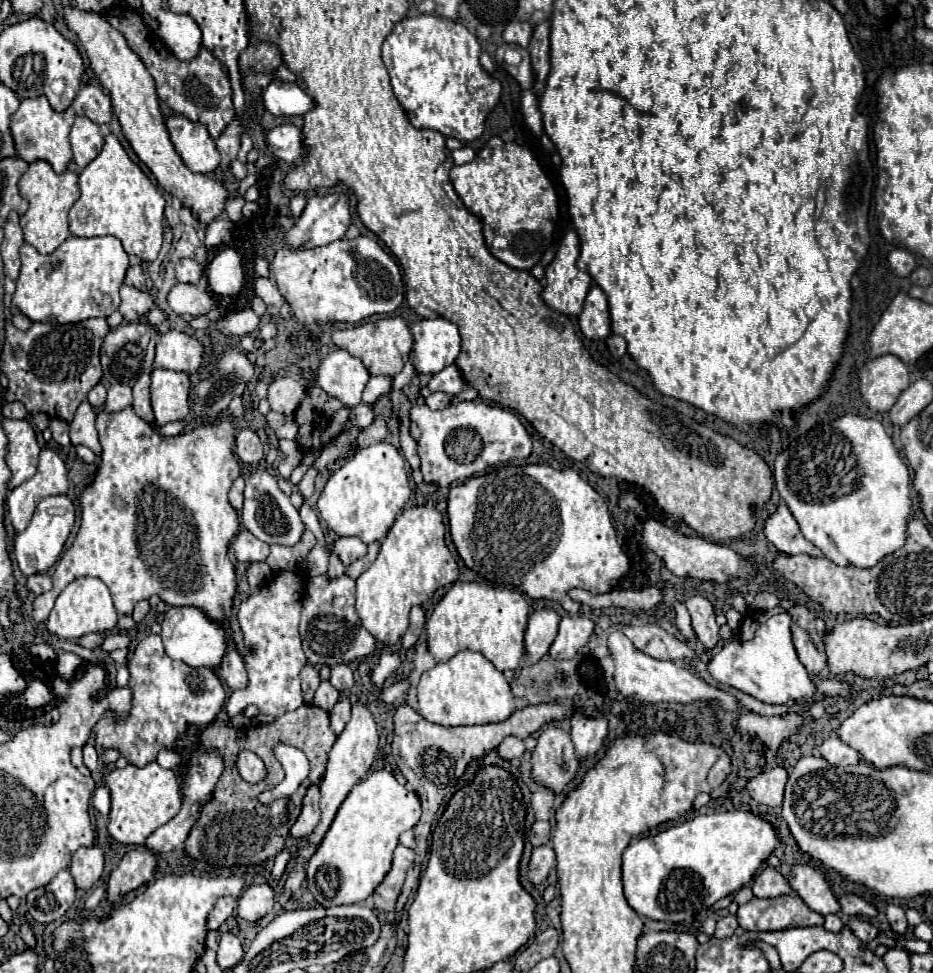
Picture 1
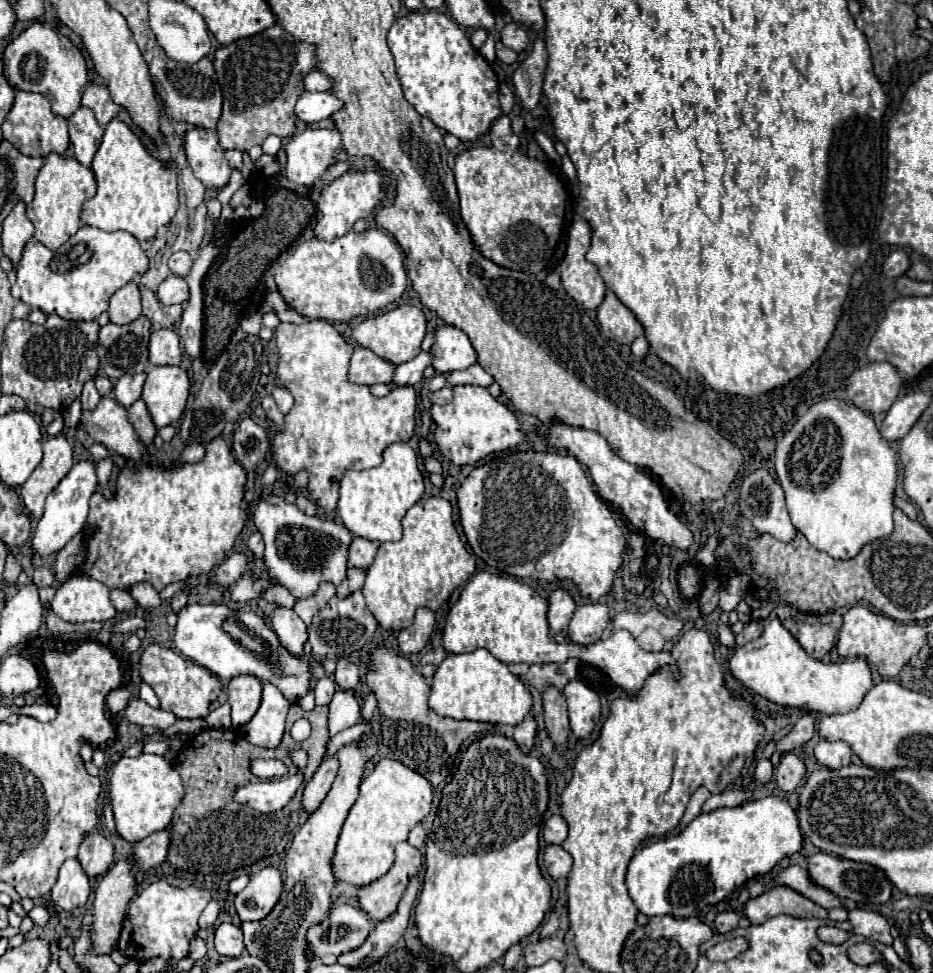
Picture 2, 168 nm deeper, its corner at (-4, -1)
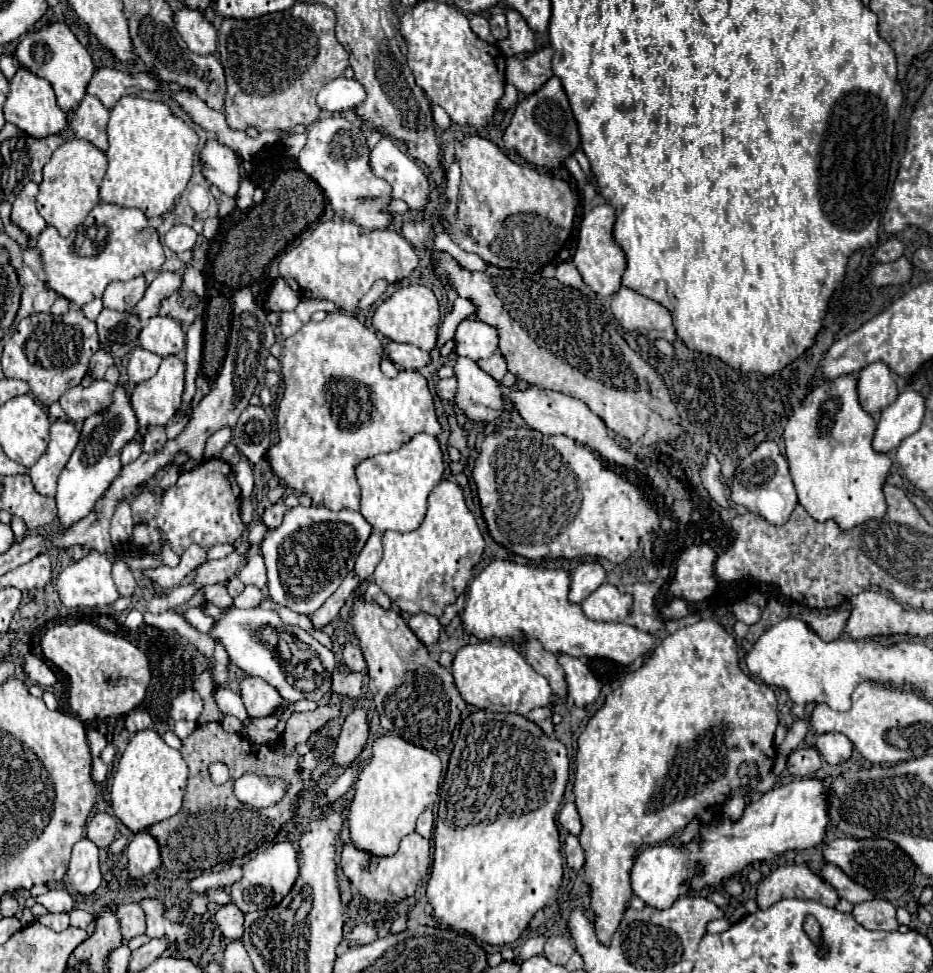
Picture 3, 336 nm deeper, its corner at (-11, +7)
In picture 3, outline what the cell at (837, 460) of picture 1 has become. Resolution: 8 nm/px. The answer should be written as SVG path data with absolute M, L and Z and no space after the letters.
M842 374L836 380L828 380L816 386L790 416L784 430L790 476L798 492L798 502L806 508L806 512L814 520L826 522L828 518L834 518L838 526L846 530L870 518L882 518L886 514L886 500L882 494L882 486L886 482L892 462L886 454L874 452L872 448L874 430L876 430L876 424L872 416L866 410L862 410L862 406L858 404L854 374Z

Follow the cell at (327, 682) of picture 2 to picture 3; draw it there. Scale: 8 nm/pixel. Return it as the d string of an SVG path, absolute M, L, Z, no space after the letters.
M334 672L332 676L332 694L348 696L348 698L360 698L362 696L362 674L358 672Z

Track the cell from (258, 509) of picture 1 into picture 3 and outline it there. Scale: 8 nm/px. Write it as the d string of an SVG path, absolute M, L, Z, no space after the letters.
M296 506L284 516L282 526L268 530L262 540L262 556L268 568L270 598L300 614L312 614L340 586L364 548L372 526L360 512L332 512L324 506Z

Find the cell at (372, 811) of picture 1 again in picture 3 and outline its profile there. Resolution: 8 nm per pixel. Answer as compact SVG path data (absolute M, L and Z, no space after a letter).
M384 734L372 744L372 758L360 770L354 784L354 798L348 808L350 840L376 856L390 856L398 850L402 836L414 832L416 818L438 800L440 756L414 746L396 734Z

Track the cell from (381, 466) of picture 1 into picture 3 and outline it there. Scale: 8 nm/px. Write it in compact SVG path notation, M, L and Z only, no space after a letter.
M418 434L396 452L376 454L364 460L356 468L356 478L362 488L360 514L372 524L372 528L386 532L410 532L416 530L426 516L426 500L432 488L442 480L444 454L438 438L430 434Z

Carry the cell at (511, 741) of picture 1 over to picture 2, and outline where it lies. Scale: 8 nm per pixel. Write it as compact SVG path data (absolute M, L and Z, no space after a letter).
M527 716L519 726L515 726L513 740L515 740L521 748L531 750L533 744L535 744L535 732L537 732L537 724L535 724L533 716Z

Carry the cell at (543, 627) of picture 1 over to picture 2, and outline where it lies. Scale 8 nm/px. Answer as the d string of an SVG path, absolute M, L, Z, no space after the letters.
M555 590L549 598L549 610L547 610L547 622L553 638L567 628L573 612L575 612L573 598L565 590Z

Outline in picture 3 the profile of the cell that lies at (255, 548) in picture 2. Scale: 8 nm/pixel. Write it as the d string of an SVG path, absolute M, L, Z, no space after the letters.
M284 500L276 502L276 504L270 506L268 510L264 510L264 516L262 516L264 524L266 524L270 530L272 530L272 528L278 528L278 526L282 524L282 518L284 518L286 510L288 510L288 506L284 504Z

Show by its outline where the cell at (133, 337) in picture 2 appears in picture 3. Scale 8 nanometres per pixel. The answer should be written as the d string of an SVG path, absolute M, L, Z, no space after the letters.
M104 308L96 318L100 348L112 356L126 356L132 348L138 346L140 320L128 312L114 312Z

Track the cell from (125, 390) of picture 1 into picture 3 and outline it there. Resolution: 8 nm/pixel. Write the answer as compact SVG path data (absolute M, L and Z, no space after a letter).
M134 348L130 362L128 362L128 380L132 384L138 384L138 382L152 378L158 372L160 360L162 358L158 354L152 354L144 348Z

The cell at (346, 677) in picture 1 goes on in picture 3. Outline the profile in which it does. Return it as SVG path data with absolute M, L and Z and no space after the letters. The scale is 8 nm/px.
M346 644L346 646L344 646L344 664L346 664L350 670L354 670L354 672L366 670L366 660L364 660L364 656L362 656L360 646L356 646L356 644Z

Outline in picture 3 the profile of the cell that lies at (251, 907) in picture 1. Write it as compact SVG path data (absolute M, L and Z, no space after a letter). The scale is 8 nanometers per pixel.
M276 842L242 866L242 878L230 886L230 898L244 914L254 910L268 910L278 902L282 902L282 898L290 892L296 880L298 880L298 858L294 846L290 842Z

